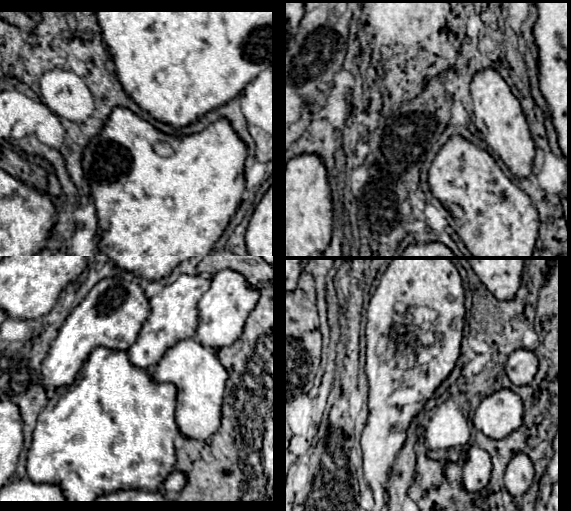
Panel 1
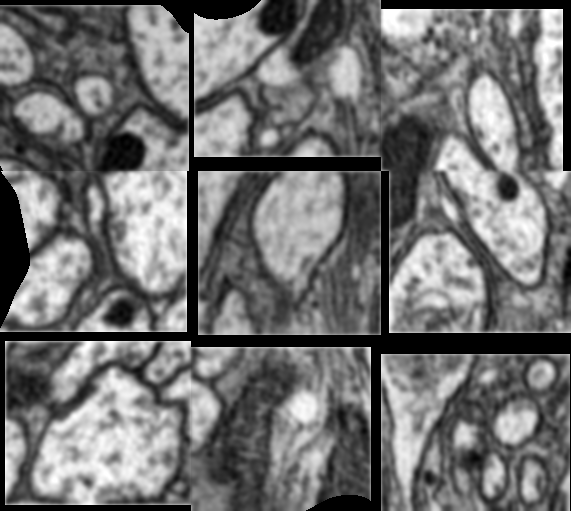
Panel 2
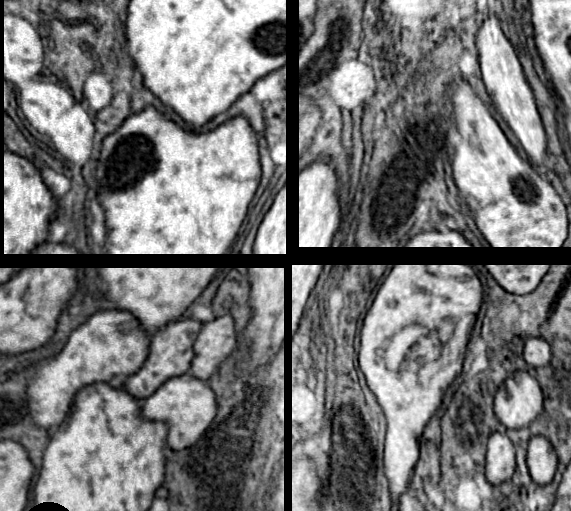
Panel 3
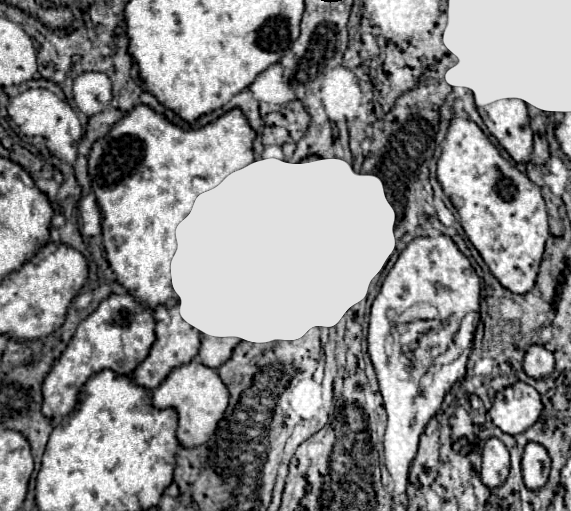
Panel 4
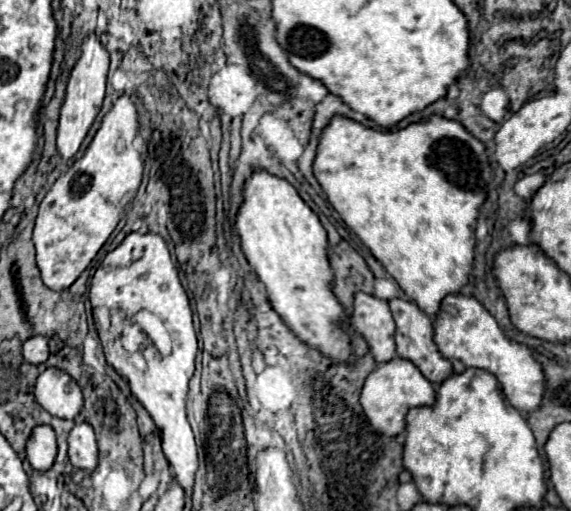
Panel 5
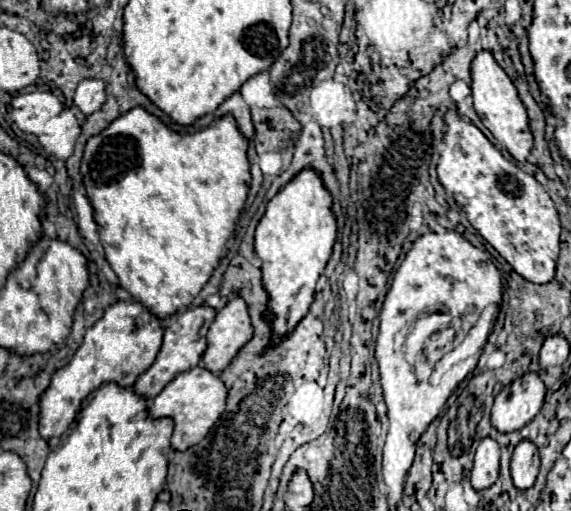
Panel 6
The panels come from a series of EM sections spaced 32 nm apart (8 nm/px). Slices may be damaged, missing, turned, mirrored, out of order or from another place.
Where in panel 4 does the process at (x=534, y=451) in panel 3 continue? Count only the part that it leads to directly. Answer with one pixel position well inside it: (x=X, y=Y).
(x=537, y=464)

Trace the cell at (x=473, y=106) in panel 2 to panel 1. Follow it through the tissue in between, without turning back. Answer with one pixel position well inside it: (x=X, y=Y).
(x=500, y=118)

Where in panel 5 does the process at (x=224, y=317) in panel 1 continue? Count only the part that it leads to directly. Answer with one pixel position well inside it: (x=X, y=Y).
(x=372, y=318)

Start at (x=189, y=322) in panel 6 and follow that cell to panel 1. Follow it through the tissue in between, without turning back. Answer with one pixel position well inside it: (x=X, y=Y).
(x=174, y=316)

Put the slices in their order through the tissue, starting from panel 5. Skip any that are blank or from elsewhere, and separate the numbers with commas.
5, 3, 6, 4, 2, 1

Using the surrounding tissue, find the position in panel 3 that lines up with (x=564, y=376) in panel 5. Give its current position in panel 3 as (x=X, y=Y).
(x=5, y=393)

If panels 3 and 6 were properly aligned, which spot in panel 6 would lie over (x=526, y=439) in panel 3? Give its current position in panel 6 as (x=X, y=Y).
(x=513, y=441)

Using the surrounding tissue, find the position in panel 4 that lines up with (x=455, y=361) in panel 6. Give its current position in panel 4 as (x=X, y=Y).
(x=443, y=363)

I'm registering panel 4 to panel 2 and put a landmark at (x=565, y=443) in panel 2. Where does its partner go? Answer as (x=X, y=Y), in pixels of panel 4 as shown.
(x=568, y=432)

